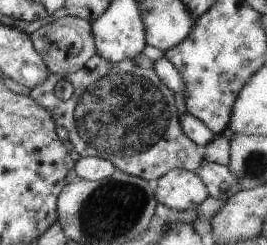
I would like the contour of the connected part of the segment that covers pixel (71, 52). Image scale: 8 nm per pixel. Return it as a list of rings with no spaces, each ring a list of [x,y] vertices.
[[[64,16],[36,28],[30,35],[33,48],[41,55],[49,73],[57,78],[71,74],[80,69],[87,59],[96,54],[91,23],[87,19],[74,16]]]

